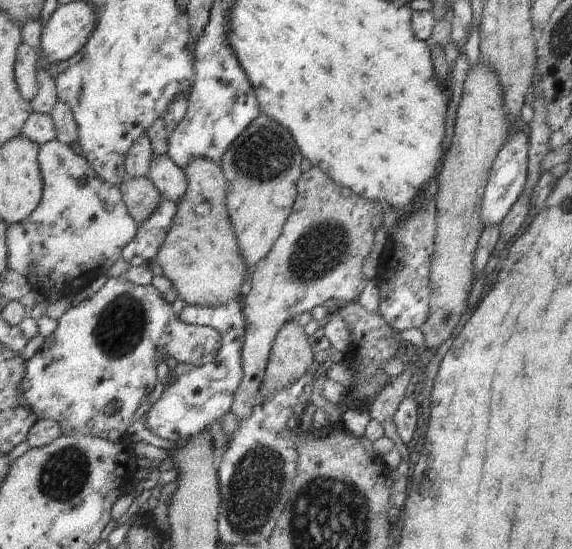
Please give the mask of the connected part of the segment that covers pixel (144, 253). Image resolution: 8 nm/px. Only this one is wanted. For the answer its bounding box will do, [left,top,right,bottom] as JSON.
[124,197,178,261]

